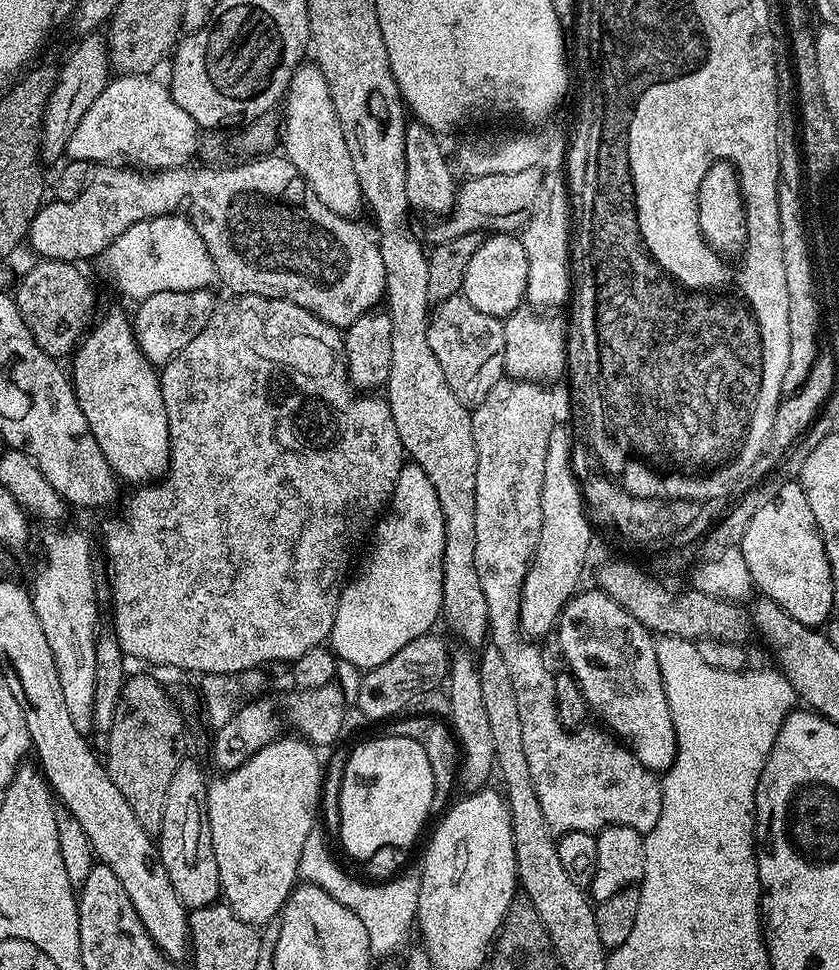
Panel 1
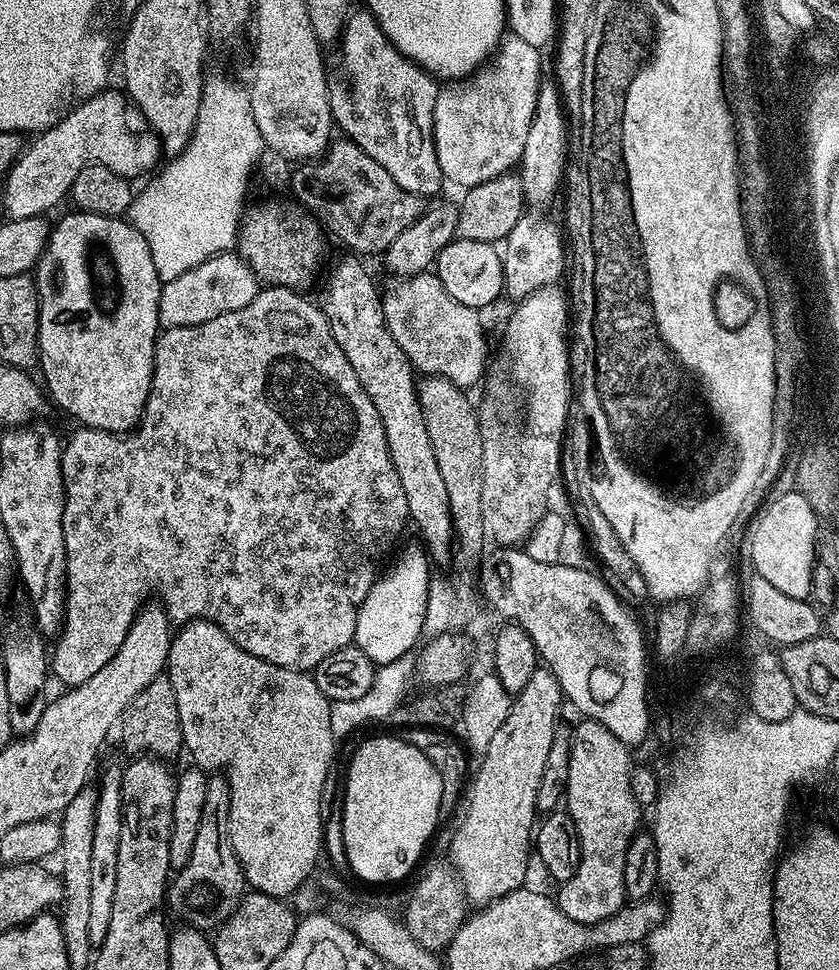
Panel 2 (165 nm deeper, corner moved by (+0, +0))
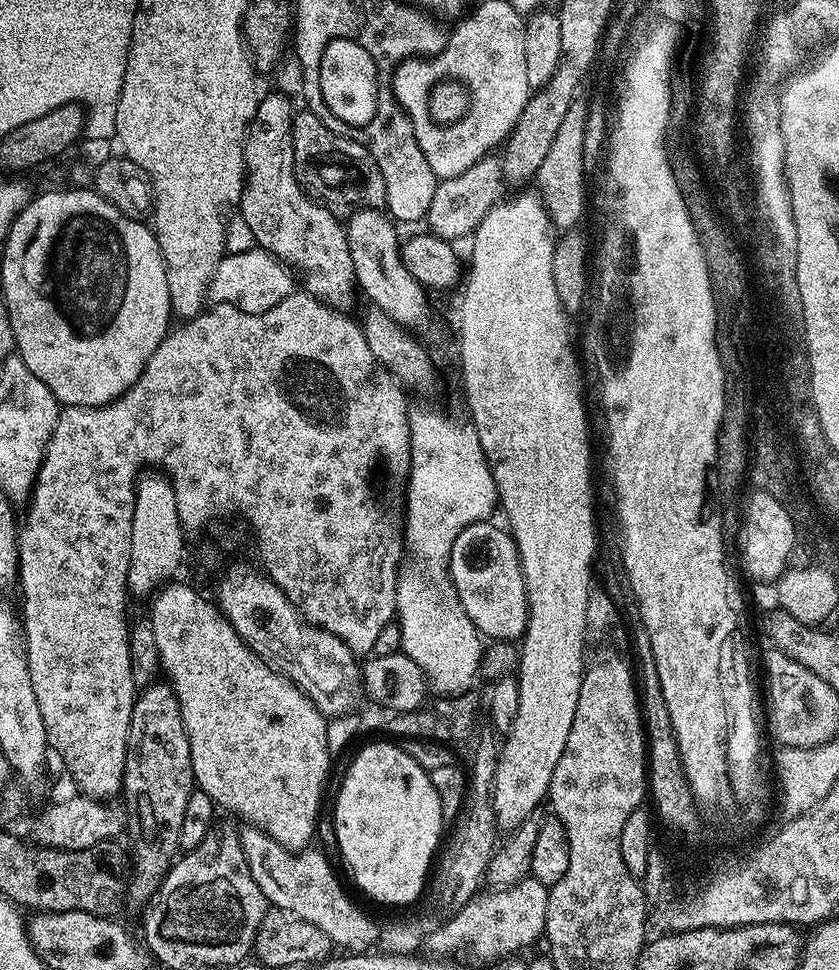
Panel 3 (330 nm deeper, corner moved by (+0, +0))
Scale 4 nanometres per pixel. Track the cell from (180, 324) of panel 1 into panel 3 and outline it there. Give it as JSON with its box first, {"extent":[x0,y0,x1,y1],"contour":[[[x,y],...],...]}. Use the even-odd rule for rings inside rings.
{"extent":[207,246,294,314],"contour":[[[259,246],[245,252],[228,252],[220,259],[218,270],[214,270],[208,287],[207,299],[212,304],[229,304],[240,312],[258,314],[278,306],[282,298],[294,291],[294,273],[292,269]]]}

